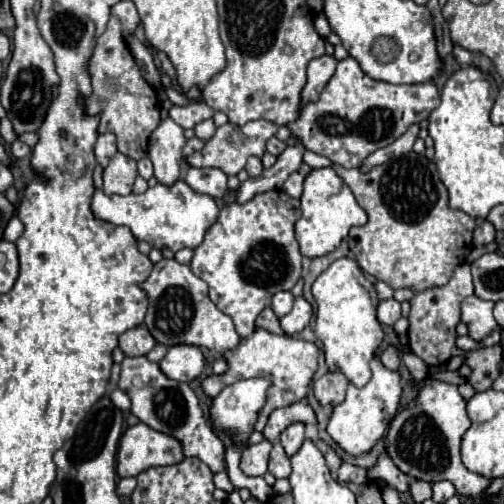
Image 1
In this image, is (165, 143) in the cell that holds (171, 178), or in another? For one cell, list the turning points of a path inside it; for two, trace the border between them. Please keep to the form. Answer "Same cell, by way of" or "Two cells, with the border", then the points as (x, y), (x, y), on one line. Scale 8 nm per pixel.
Same cell, by way of (170, 161)

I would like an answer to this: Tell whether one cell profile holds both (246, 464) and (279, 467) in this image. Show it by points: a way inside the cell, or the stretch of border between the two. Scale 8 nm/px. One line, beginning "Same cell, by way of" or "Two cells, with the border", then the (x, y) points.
Two cells, with the border (268, 471), (268, 461), (271, 450), (273, 449), (273, 443)

